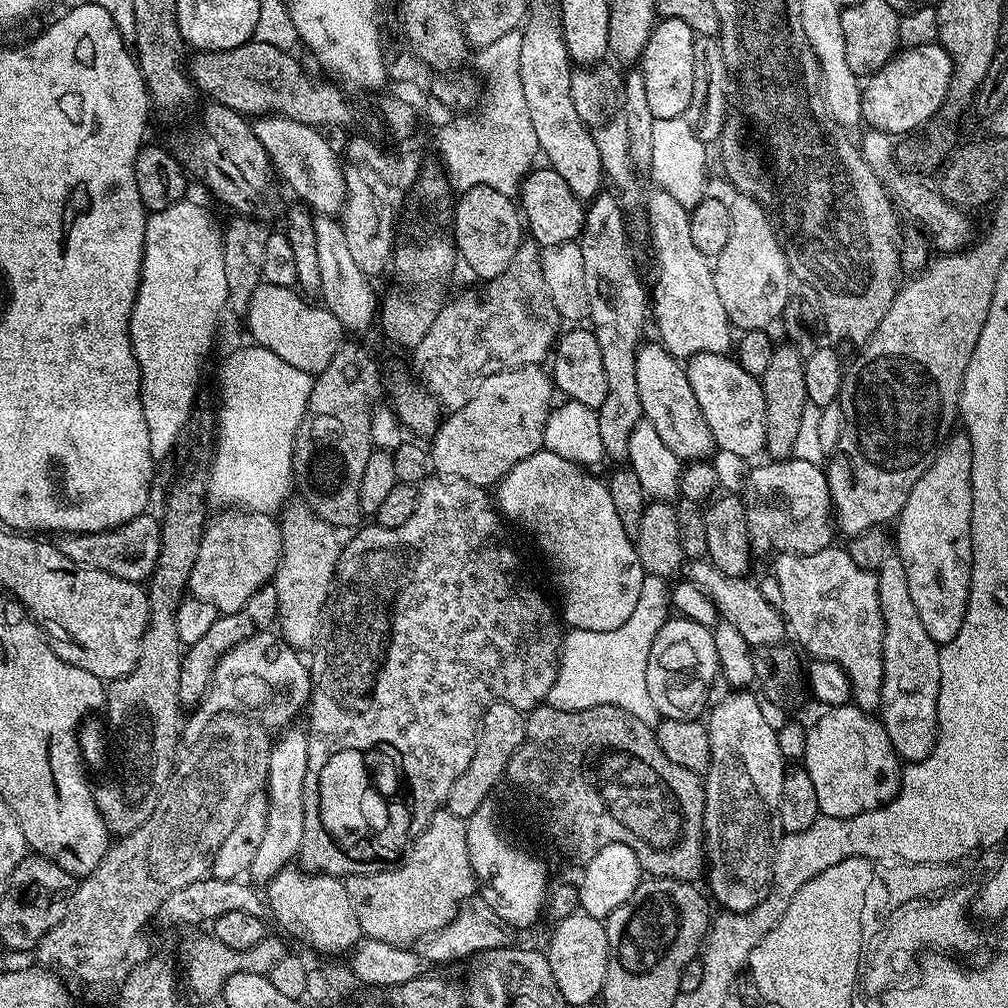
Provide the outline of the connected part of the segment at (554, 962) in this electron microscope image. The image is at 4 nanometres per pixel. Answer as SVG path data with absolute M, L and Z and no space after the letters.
M577 910L557 924L560 925L553 930L546 947L550 970L554 970L554 982L558 982L565 1005L588 1004L603 993L606 982L608 930L605 921Z

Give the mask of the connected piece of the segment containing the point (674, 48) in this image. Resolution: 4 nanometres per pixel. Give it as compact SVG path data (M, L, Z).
M673 16L661 19L644 47L642 71L646 82L646 102L658 120L684 116L696 89L696 41L692 28Z

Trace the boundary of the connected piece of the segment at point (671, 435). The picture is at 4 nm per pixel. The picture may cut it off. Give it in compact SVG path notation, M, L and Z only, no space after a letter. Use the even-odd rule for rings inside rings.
M657 341L650 344L643 343L635 358L635 369L637 371L638 396L641 399L643 417L650 422L656 433L662 439L664 445L673 451L681 461L700 462L708 458L708 454L715 451L715 440L712 431L702 418L701 407L694 398L694 390L690 387L687 369L676 357L670 355L663 345Z

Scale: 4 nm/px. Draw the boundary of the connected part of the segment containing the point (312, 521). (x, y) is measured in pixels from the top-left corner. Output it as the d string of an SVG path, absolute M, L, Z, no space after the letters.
M291 504L283 509L278 520L284 553L280 556L280 566L274 577L276 610L279 635L284 643L297 650L305 650L315 645L322 631L324 609L330 599L326 588L324 592L324 580L335 581L342 544L336 541L337 529L315 516L307 504Z

